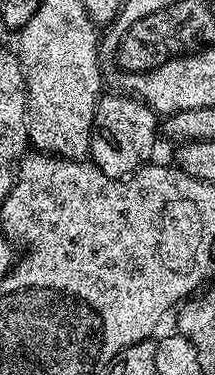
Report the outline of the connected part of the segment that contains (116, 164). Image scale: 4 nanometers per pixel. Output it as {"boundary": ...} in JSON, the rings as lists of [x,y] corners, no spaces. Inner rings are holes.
{"boundary":[[[106,93],[98,100],[89,158],[94,166],[101,169],[108,177],[125,179],[133,175],[138,168],[147,166],[153,160],[150,158],[154,155],[154,142],[157,139],[160,139],[160,119],[150,107],[135,101],[126,93]]]}

